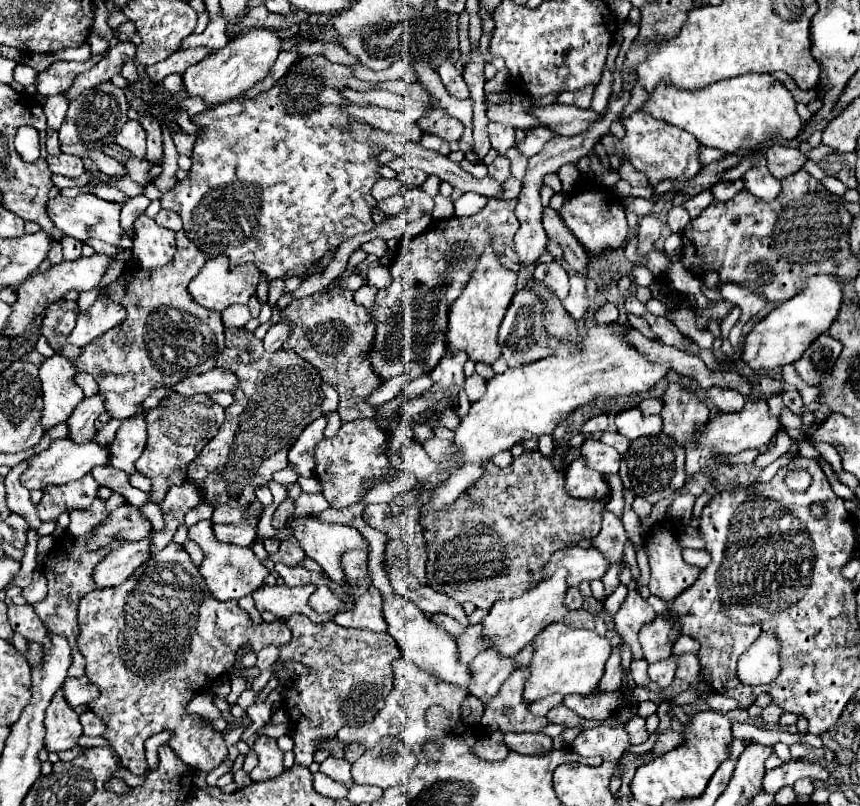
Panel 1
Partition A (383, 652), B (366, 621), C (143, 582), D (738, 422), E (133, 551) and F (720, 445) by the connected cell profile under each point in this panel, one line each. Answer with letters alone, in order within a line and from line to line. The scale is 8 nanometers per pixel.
A
B
C
D F
E

